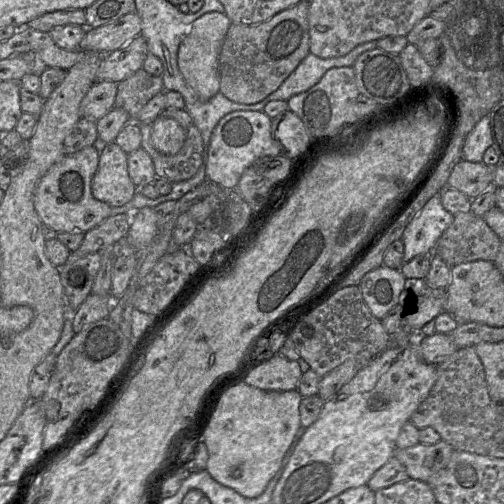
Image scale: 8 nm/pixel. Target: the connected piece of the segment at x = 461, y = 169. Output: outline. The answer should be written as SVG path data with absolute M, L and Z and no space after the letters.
M461 159L454 166L447 180L447 187L464 193L472 200L486 189L496 187L493 181L494 167L483 162Z

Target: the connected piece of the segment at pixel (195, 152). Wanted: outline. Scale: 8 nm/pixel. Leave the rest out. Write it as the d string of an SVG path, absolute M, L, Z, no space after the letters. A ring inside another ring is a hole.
M166 108L159 116L176 120L184 129L185 142L180 151L167 156L158 152L151 143L152 123L139 124L142 135L141 147L150 155L157 178L170 183L192 178L203 161L203 139L186 109Z

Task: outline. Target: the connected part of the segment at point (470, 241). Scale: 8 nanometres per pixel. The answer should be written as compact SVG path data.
M463 210L454 215L453 222L441 235L433 254L440 256L450 267L476 260L493 262L500 244L501 240L483 217L475 216L469 210Z

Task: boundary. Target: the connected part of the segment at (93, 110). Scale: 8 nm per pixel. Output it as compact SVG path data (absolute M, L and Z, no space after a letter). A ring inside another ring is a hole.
M111 81L96 82L81 101L81 118L98 121L114 108L116 94L117 83Z

